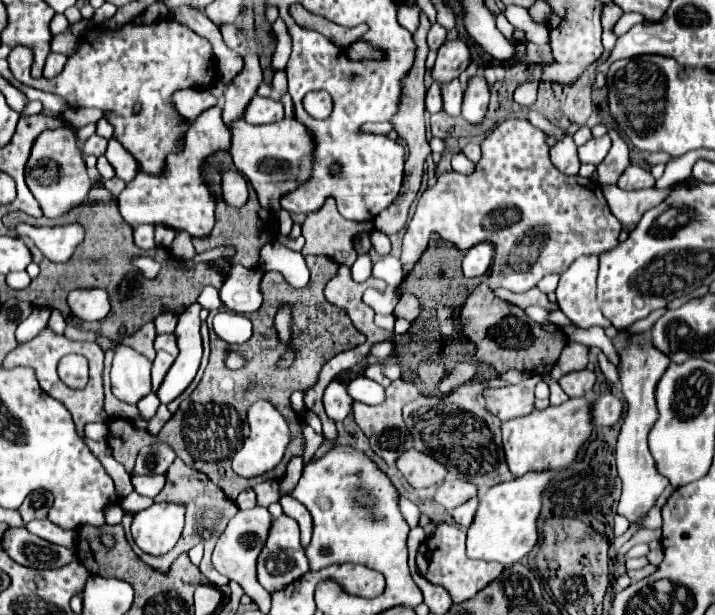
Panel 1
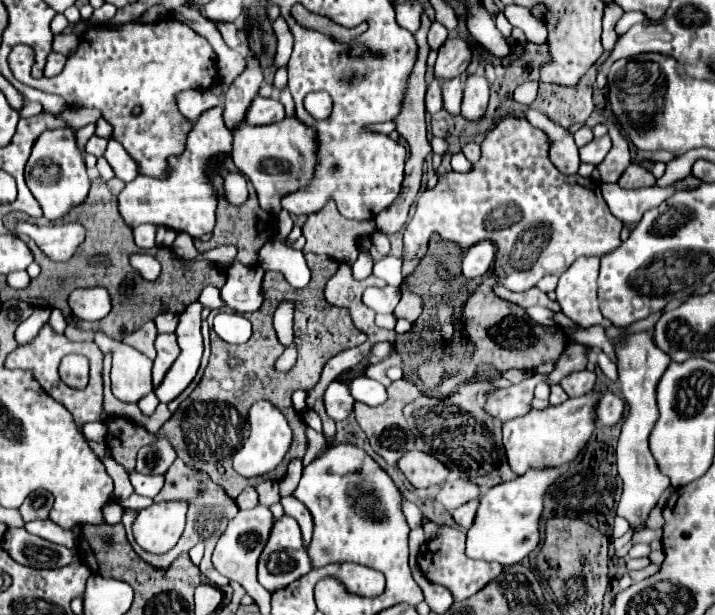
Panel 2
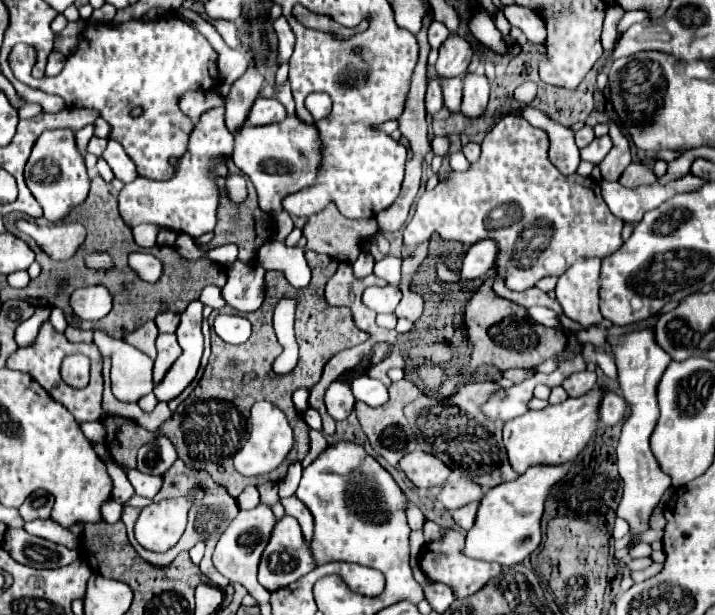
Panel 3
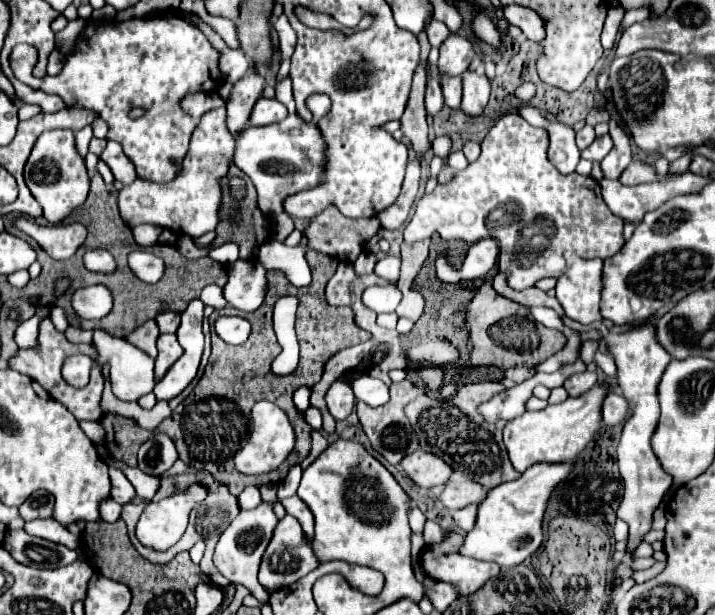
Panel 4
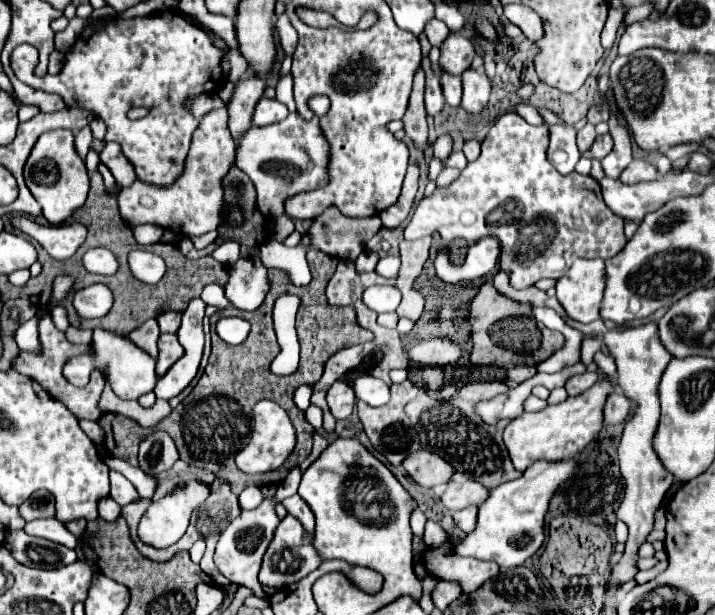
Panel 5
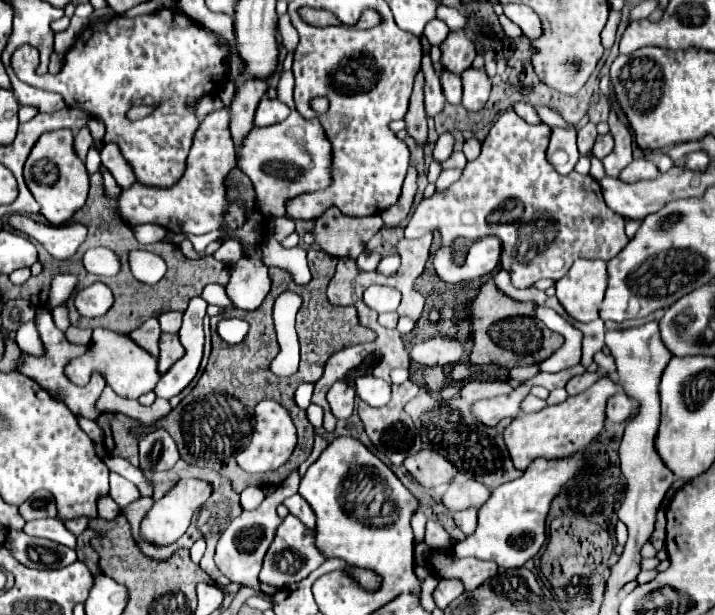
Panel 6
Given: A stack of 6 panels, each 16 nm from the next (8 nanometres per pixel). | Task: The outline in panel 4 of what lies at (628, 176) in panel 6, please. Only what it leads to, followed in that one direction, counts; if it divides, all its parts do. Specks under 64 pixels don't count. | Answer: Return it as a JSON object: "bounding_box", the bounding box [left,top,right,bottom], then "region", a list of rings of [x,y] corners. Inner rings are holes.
{"bounding_box":[620,160,658,186],"region":[[[634,160],[630,162],[630,166],[622,172],[620,182],[624,186],[636,186],[636,184],[648,184],[648,182],[656,182],[658,176],[654,172],[654,166],[642,162],[642,160]]]}

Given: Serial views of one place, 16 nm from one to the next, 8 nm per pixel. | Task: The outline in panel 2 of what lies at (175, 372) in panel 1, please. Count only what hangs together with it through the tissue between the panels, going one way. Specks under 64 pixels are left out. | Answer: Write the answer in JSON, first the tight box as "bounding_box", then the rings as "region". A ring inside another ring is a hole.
{"bounding_box":[156,302,202,404],"region":[[[194,302],[180,314],[180,322],[178,322],[178,328],[176,328],[180,356],[176,358],[176,362],[168,370],[164,382],[156,390],[158,400],[164,402],[164,404],[178,398],[190,386],[190,382],[194,380],[194,376],[198,372],[200,358],[202,358],[202,334],[200,334],[200,322],[202,320],[200,320],[200,312],[202,312],[202,306],[198,302]]]}

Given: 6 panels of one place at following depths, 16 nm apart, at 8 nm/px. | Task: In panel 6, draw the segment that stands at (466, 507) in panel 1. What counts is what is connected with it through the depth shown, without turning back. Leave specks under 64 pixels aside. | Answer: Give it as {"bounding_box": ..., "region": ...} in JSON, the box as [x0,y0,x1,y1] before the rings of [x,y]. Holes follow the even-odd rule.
{"bounding_box":[454,508,476,536],"region":[[[466,508],[460,512],[454,512],[454,522],[466,536],[472,534],[476,528],[476,508]]]}

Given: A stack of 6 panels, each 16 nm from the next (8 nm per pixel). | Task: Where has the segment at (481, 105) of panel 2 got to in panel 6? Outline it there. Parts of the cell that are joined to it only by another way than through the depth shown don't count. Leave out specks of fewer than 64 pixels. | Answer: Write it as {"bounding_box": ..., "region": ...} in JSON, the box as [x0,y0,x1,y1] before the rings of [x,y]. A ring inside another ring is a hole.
{"bounding_box":[462,68,490,112],"region":[[[468,68],[462,72],[462,84],[464,84],[464,96],[462,96],[462,106],[468,112],[478,112],[484,108],[490,96],[490,80],[486,72]]]}

